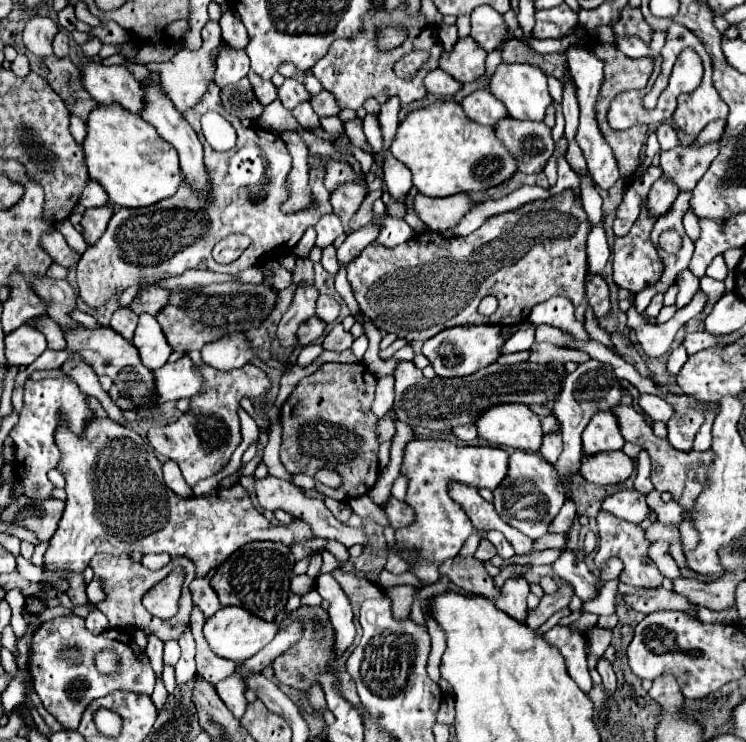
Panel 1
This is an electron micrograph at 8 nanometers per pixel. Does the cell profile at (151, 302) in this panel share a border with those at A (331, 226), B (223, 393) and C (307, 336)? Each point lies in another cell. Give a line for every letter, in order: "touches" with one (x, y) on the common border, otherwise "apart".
A: apart
B: apart
C: apart

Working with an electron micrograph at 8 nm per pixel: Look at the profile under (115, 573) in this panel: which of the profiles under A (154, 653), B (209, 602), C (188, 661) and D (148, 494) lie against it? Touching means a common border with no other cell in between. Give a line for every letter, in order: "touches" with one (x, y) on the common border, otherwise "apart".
A: touches (157, 636)
B: touches (190, 591)
C: touches (183, 631)
D: touches (108, 553)

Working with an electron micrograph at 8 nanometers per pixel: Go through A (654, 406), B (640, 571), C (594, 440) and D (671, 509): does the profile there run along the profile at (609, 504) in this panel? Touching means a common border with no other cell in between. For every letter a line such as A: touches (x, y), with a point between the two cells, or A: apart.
A: apart
B: touches (620, 517)
C: apart
D: touches (646, 502)

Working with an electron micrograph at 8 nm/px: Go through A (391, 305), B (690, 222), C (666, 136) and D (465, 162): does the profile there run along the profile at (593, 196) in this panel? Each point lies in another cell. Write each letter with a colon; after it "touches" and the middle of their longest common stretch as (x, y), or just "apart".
A: touches (585, 211)
B: apart
C: apart
D: apart

